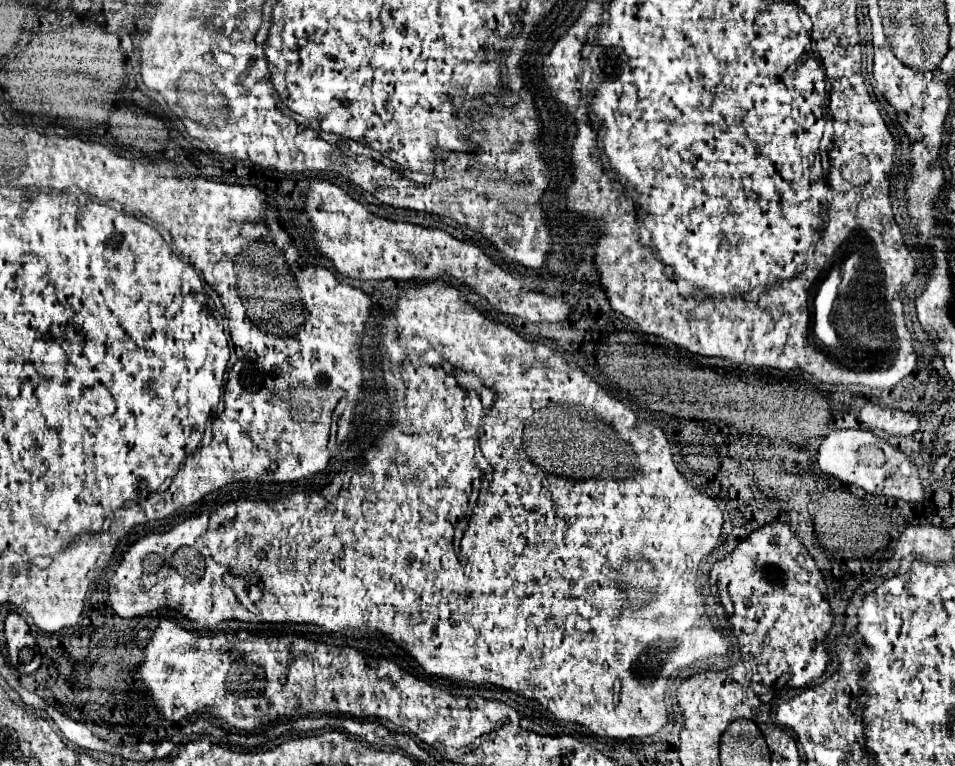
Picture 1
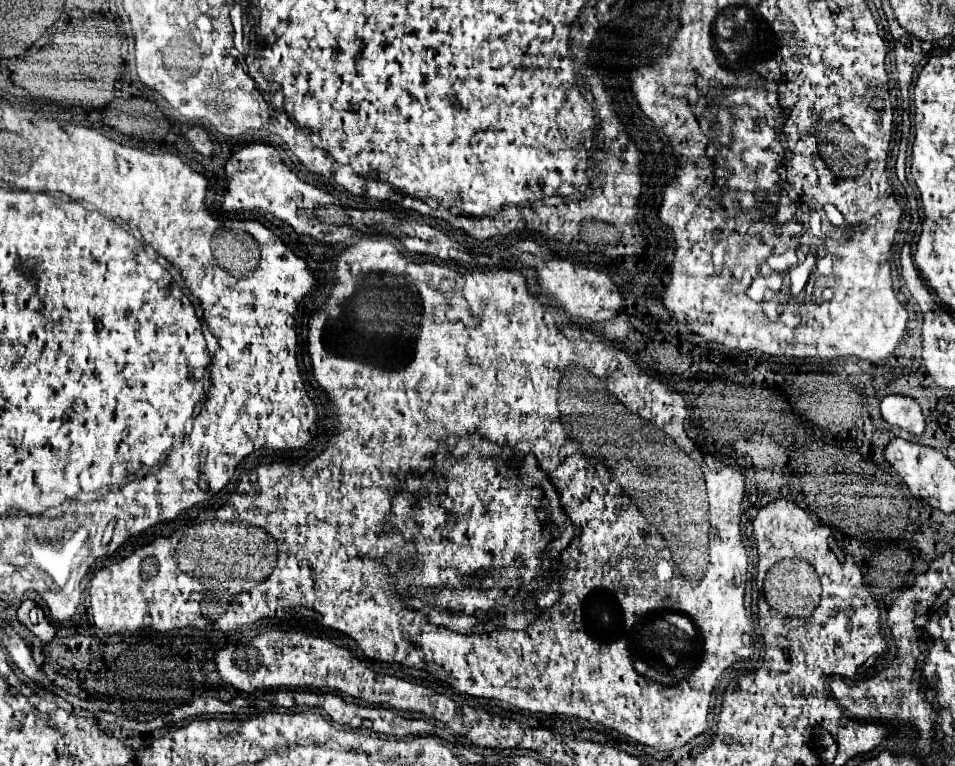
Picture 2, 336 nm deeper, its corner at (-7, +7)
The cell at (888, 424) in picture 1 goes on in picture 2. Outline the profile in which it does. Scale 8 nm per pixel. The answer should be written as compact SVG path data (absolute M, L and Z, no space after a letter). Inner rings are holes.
M887 395L881 401L881 415L889 425L901 427L913 435L921 435L925 431L925 415L911 397Z

